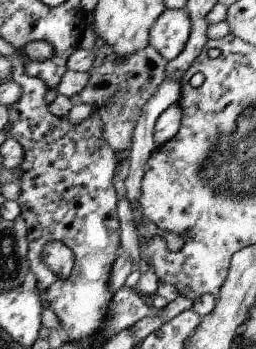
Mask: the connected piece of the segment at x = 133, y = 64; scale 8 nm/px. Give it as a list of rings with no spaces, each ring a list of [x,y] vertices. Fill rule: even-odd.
[[[153,46],[132,53],[125,59],[117,59],[114,52],[98,68],[89,70],[89,83],[83,91],[71,98],[74,105],[93,105],[104,125],[104,140],[114,152],[127,151],[132,146],[137,120],[145,104],[159,91],[164,82],[168,61]]]

